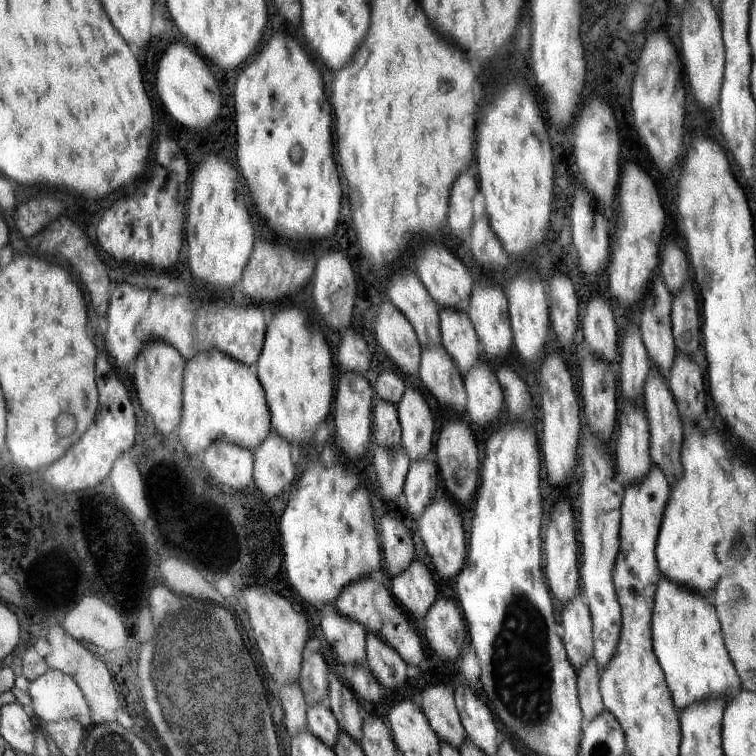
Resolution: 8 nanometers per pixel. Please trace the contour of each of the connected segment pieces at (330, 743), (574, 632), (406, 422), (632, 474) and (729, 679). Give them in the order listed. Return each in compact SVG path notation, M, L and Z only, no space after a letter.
M326 703L314 705L307 710L307 728L320 742L332 750L341 731L336 717Z
M578 594L563 606L560 625L562 642L568 660L576 673L580 673L593 656L591 614L583 594Z
M410 386L397 404L397 413L401 426L401 448L411 461L426 460L436 466L432 436L434 436L434 416L430 406L426 406L424 396Z
M622 402L620 434L616 439L616 473L624 476L624 489L633 487L649 475L653 462L649 451L649 426L642 405Z
M661 576L656 586L651 622L653 649L677 711L708 698L724 696L728 702L736 697L742 686L726 651L714 606L704 595L666 576Z

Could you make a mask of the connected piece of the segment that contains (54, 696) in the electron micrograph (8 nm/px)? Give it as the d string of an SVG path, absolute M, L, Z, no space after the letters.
M49 669L30 682L28 693L32 698L30 713L43 723L60 720L78 720L85 733L94 725L88 702L68 674Z

